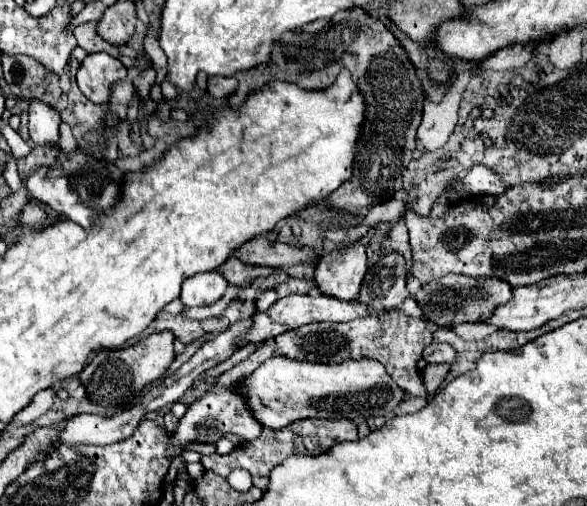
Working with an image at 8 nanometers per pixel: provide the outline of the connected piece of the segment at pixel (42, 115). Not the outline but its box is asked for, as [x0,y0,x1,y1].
[26,99,60,145]

